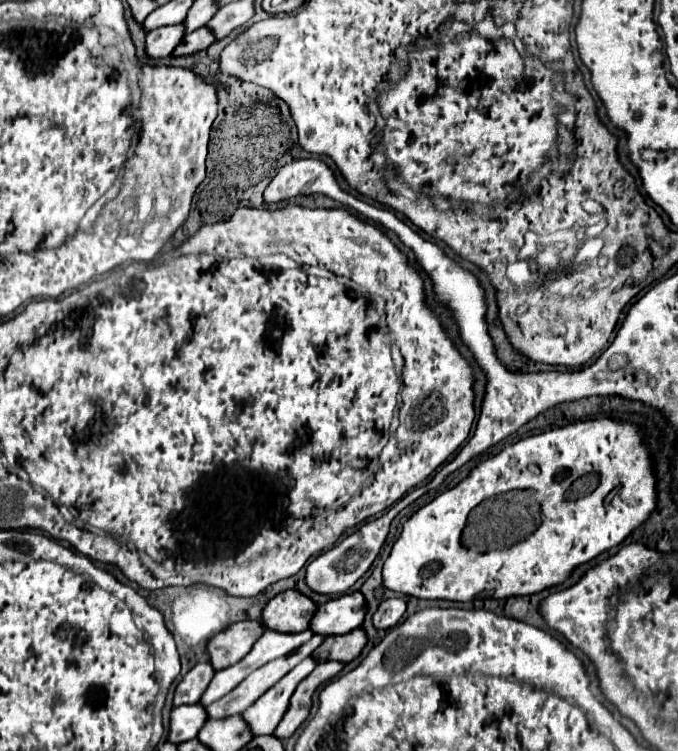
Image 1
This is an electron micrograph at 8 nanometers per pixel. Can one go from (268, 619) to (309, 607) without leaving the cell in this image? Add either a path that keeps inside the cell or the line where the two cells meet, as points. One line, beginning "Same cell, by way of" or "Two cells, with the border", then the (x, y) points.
Same cell, by way of (288, 611)

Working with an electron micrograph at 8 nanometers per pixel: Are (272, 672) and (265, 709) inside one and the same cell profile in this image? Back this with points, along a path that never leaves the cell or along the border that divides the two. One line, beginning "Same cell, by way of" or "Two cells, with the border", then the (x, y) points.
Two cells, with the border (242, 714), (251, 705), (256, 704), (266, 692), (269, 692), (269, 689), (273, 688), (273, 685), (276, 685), (283, 679), (303, 659), (312, 656)

